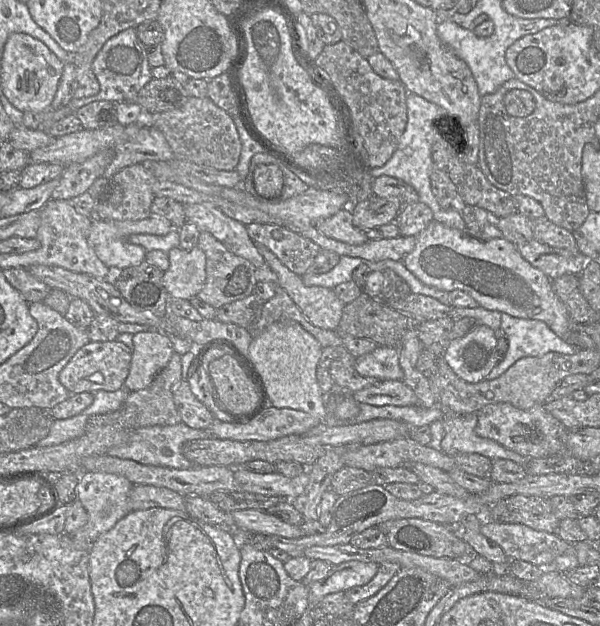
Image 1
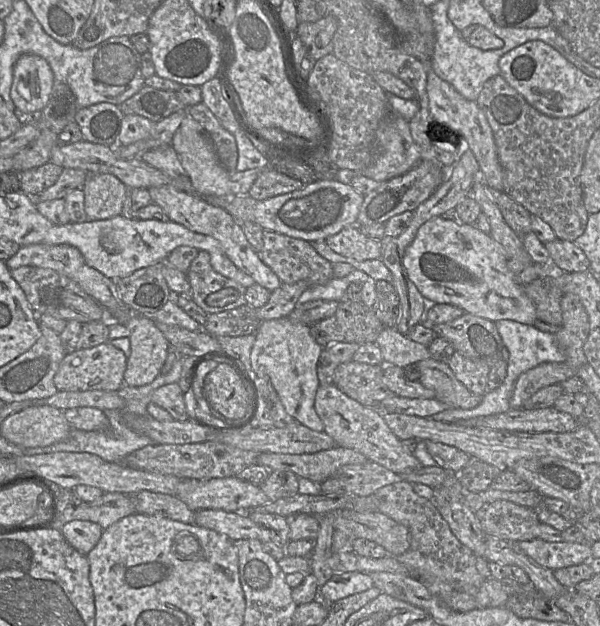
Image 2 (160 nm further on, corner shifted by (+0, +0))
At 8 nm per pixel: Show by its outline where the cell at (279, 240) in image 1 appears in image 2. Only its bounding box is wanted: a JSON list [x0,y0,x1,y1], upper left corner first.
[259,230,334,286]

